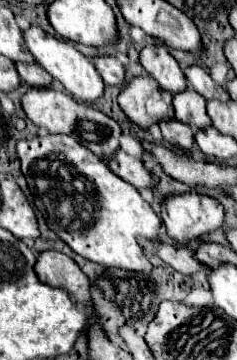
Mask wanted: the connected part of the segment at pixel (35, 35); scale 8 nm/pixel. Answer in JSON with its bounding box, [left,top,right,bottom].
[21,25,105,103]

